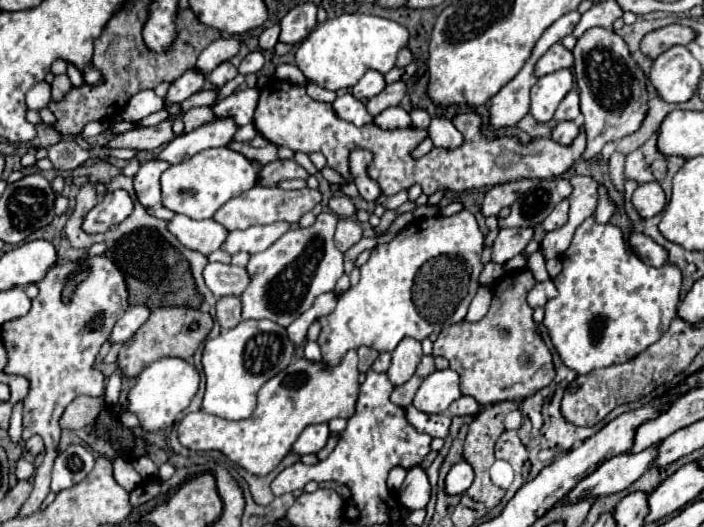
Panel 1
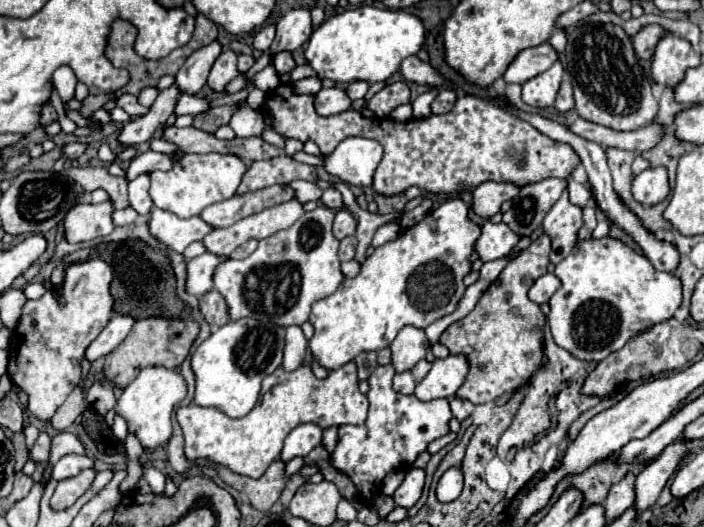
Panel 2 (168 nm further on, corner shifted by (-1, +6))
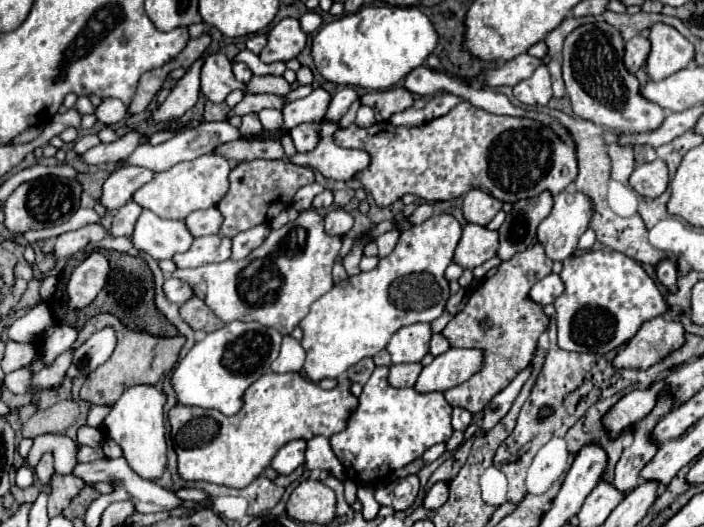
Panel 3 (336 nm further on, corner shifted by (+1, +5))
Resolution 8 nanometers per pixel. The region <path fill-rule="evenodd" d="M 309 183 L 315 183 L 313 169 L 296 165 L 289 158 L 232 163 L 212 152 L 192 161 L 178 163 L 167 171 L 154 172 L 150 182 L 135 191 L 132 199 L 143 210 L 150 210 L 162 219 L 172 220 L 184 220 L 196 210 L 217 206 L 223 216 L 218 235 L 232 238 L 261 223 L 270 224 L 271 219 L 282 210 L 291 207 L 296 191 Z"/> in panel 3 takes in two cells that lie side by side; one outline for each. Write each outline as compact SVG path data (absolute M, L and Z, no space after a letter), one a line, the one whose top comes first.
M200 155L192 161L183 161L167 171L154 172L150 182L135 191L135 203L143 210L150 210L162 219L184 220L187 215L196 211L217 206L230 188L229 175L234 163L222 155Z
M289 158L254 159L253 161L234 163L229 181L229 191L217 205L223 216L222 227L219 227L218 235L232 238L242 231L261 225L261 223L270 224L271 219L277 217L282 210L291 207L294 194L300 187L315 183L315 173L310 167L292 163Z

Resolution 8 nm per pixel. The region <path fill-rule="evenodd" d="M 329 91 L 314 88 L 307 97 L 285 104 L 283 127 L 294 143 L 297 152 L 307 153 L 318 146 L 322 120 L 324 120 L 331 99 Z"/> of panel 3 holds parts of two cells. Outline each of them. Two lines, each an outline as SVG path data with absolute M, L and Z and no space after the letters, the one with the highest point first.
M319 87L314 88L307 97L285 104L281 110L283 113L283 127L286 132L302 123L322 123L331 99L329 91Z
M302 123L288 131L297 152L307 153L318 146L321 123Z

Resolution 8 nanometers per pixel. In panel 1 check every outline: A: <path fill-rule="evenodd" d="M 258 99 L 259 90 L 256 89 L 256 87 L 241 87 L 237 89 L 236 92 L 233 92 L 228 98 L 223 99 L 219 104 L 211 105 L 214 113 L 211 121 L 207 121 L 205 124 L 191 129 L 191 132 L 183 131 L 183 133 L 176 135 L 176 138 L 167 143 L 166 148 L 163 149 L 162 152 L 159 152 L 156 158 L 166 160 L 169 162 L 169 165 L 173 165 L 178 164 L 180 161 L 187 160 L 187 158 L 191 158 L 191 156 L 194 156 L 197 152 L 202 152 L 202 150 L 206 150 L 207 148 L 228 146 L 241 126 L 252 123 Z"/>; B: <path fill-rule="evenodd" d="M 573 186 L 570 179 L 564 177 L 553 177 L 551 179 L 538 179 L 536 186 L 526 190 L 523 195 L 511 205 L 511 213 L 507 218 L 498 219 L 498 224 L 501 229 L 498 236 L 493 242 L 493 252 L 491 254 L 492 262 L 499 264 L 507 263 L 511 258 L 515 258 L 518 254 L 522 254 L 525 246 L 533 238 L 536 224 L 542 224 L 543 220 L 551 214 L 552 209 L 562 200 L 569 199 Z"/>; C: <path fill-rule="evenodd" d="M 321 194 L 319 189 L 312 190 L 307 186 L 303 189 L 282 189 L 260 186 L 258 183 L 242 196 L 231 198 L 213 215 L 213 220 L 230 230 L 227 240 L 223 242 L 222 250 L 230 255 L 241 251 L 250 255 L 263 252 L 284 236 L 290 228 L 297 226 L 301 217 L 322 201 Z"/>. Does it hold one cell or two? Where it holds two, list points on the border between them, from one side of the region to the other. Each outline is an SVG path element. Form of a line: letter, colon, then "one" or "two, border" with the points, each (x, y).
A: two, border (214, 115), (230, 115), (239, 127)
B: two, border (532, 227), (503, 226), (500, 228)
C: two, border (291, 227), (286, 222), (275, 221), (230, 231)

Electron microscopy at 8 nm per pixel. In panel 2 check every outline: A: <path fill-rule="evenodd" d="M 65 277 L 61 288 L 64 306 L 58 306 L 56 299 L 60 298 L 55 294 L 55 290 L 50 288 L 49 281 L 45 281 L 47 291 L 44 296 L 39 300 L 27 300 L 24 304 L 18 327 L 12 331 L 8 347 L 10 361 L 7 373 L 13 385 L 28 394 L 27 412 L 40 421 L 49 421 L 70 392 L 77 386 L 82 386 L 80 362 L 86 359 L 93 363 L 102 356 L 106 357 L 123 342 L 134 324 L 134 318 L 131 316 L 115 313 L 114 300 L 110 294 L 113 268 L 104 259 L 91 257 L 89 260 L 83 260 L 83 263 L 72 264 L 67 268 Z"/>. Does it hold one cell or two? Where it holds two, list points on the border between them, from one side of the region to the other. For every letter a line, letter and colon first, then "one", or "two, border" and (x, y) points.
A: two, border (115, 313), (85, 348), (84, 358)

